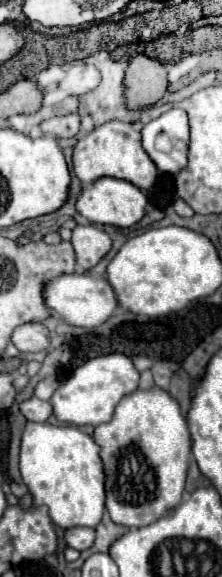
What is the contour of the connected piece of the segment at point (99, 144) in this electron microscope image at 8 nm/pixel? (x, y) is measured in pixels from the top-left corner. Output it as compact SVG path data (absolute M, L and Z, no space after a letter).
M110 120L98 128L94 128L90 134L82 136L74 144L72 166L74 166L74 174L80 178L82 184L92 184L94 180L98 180L102 176L112 176L112 178L132 182L134 186L138 186L144 192L154 186L156 176L158 176L156 164L152 164L150 156L142 148L140 130L136 130L132 124L126 124L120 120Z

